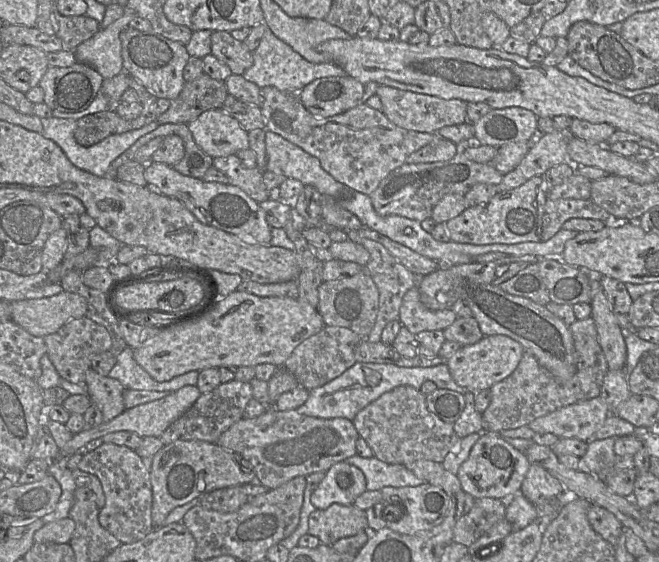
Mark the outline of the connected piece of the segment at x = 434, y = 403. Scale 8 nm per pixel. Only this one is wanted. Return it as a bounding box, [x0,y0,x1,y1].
[426,388,465,424]

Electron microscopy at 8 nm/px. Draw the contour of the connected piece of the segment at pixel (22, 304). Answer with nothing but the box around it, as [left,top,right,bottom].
[12,291,87,337]

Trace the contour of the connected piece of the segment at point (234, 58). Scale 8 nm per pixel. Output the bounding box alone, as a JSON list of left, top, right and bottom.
[211,31,254,75]

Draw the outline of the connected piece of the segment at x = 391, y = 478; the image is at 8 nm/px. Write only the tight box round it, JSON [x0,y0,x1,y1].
[344,454,424,490]

